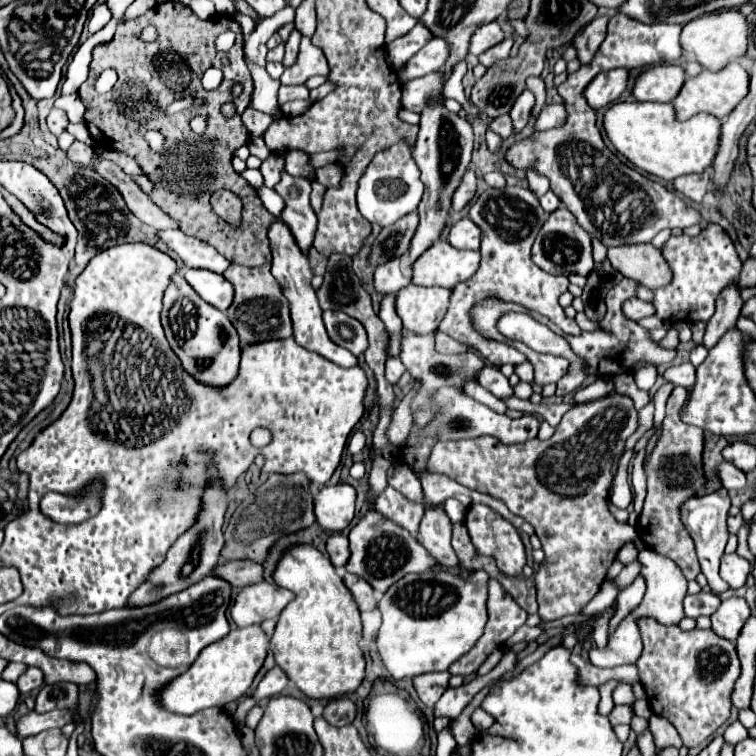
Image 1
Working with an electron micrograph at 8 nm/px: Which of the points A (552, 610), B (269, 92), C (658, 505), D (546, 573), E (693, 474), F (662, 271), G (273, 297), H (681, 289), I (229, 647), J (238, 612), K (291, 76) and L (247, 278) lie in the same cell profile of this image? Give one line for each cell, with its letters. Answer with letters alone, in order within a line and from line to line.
A D
B
C E
F
G L
H
I
J
K

